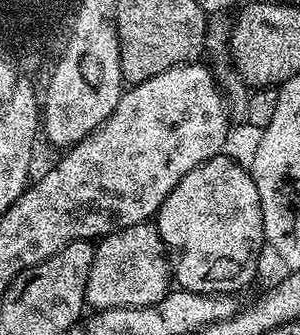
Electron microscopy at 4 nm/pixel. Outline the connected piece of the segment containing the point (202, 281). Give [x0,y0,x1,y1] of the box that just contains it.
[153,153,265,295]

